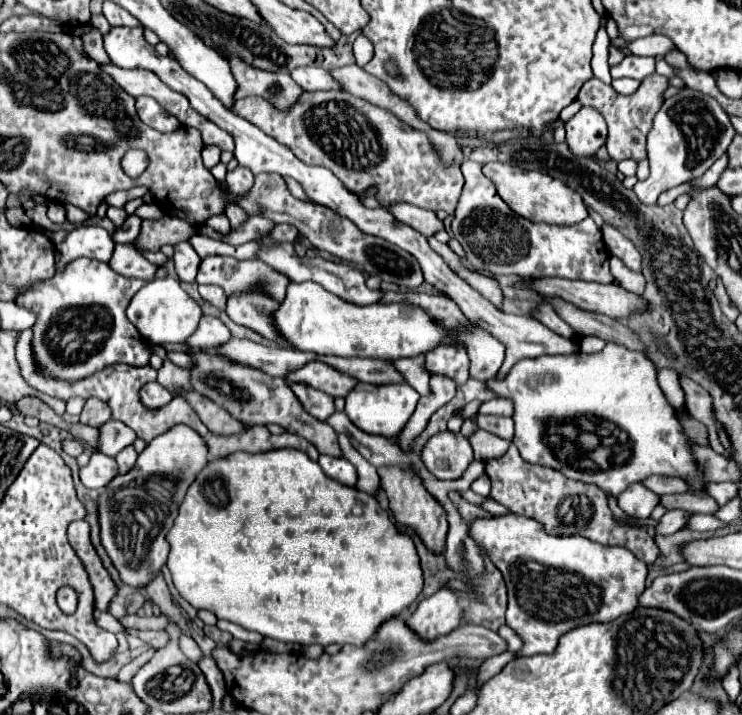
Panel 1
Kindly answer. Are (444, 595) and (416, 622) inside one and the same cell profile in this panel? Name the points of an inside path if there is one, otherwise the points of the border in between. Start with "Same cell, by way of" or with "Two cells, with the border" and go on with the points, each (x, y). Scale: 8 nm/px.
Same cell, by way of (429, 606)

